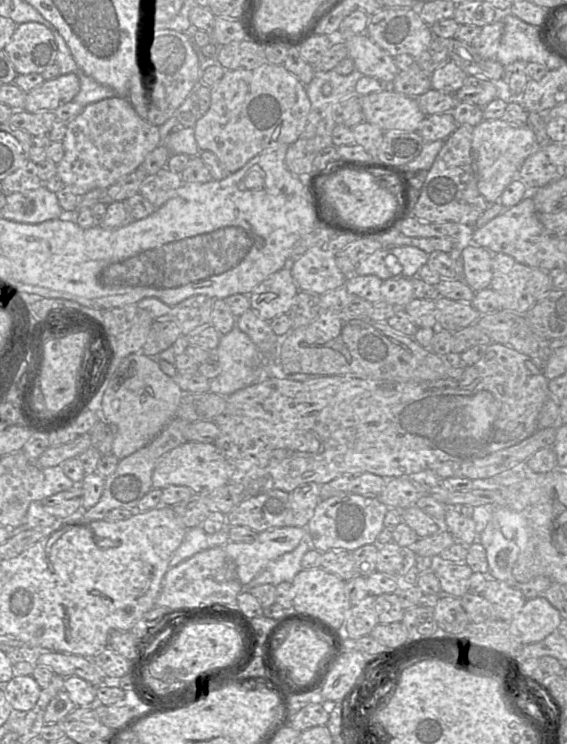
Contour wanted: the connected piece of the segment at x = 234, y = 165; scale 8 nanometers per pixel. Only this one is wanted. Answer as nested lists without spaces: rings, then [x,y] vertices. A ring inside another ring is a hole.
[[[268,62],[254,69],[237,69],[225,71],[223,77],[211,87],[211,103],[208,111],[193,126],[194,135],[200,151],[210,151],[216,155],[222,167],[228,173],[234,173],[245,166],[252,158],[266,150],[270,146],[290,145],[297,141],[307,124],[311,104],[307,96],[305,85],[282,65],[274,65]]]

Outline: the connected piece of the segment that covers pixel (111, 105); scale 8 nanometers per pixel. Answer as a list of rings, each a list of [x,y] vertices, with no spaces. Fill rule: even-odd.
[[[114,96],[83,107],[76,117],[67,122],[62,144],[64,156],[57,164],[56,176],[62,181],[63,189],[83,196],[91,190],[109,187],[135,171],[145,157],[161,144],[161,137],[159,128],[142,119],[126,98]]]

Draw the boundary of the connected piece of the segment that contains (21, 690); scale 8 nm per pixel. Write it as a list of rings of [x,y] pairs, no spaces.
[[[14,676],[3,689],[13,710],[19,712],[31,710],[42,690],[32,676]]]

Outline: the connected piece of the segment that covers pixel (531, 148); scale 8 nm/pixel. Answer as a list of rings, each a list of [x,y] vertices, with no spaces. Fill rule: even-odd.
[[[483,119],[472,128],[472,152],[477,186],[480,194],[489,202],[495,203],[505,188],[518,179],[519,170],[531,154],[540,148],[535,133],[527,126],[515,126],[502,119]]]

